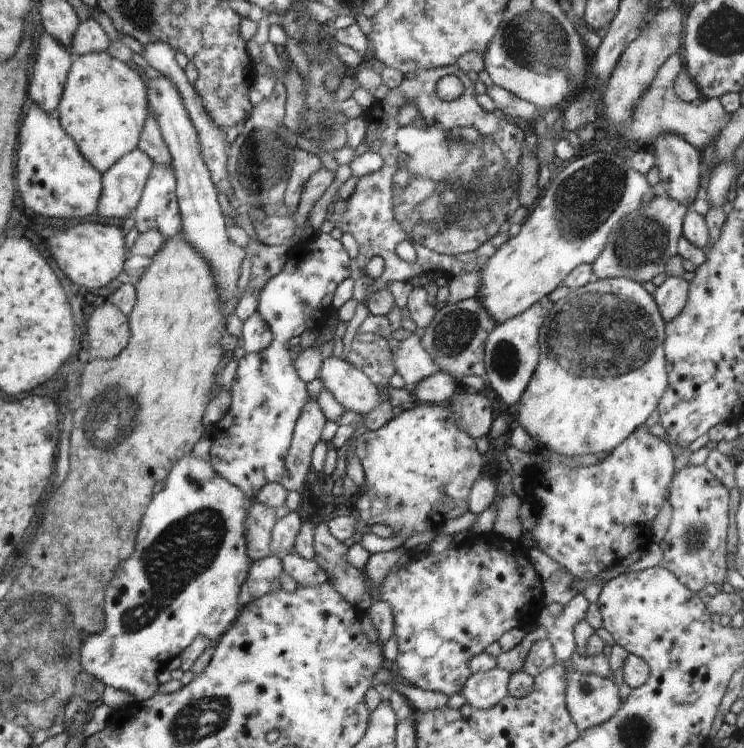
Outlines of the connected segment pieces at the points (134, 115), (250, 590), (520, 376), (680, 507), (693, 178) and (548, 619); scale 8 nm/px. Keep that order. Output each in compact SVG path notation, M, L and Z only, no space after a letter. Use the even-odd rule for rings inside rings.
M105 52L75 56L67 76L56 118L79 146L83 157L103 175L115 162L137 148L140 132L148 118L148 91L146 79L126 63Z
M268 556L252 562L238 595L240 604L244 607L262 598L271 590L272 581L279 578L282 572L283 564L278 557Z
M547 296L541 298L536 304L533 304L528 310L521 312L519 315L516 315L513 319L508 319L506 322L502 324L496 324L496 326L492 329L492 332L488 335L488 338L485 342L485 369L486 374L489 380L490 386L494 388L497 392L497 399L503 400L504 404L508 406L514 406L516 402L520 400L522 393L526 390L532 375L534 374L535 368L539 363L540 358L540 340L544 338L546 340L546 336L542 336L542 326L544 326L544 320L546 318L550 318L550 316L554 316L556 312L558 312L560 308L556 306L554 308L554 302L552 302Z
M704 465L683 466L671 480L668 502L672 506L670 525L659 546L662 562L659 566L669 570L692 592L702 594L706 584L724 586L727 581L726 534L728 534L728 489Z
M662 133L651 142L666 194L679 203L694 202L702 176L702 152L672 133Z
M581 591L574 595L559 616L553 617L546 613L545 609L540 613L539 624L545 629L558 662L568 664L570 657L575 653L573 630L576 624L585 618L589 606L590 603Z

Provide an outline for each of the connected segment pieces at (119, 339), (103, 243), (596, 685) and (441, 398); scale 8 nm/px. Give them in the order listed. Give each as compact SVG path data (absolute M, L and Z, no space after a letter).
M103 303L88 318L89 353L92 358L116 358L131 340L130 319L112 303Z
M82 222L68 228L56 228L54 234L46 239L50 254L60 270L74 282L88 289L102 288L112 282L124 266L124 256L129 254L124 246L124 232L116 226L98 224L98 222Z
M567 665L566 706L579 732L604 724L621 707L619 686L607 677L584 674Z
M436 371L432 376L424 378L415 386L412 396L416 403L444 404L450 395L460 389L461 384L448 373Z

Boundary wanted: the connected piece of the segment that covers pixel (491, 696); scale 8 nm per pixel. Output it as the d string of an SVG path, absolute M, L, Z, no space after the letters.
M496 666L486 672L471 673L461 694L476 710L486 710L508 695L510 673Z

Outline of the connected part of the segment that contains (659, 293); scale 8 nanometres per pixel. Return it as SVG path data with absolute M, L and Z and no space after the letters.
M666 277L666 280L656 287L653 299L665 324L682 312L688 293L689 282L683 277Z

